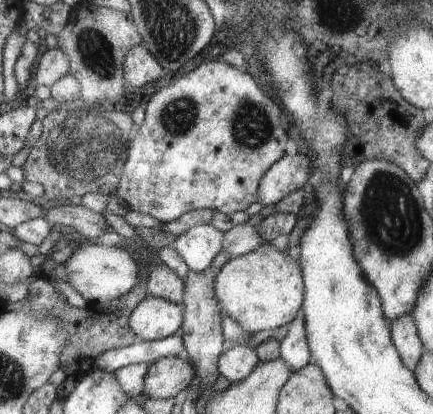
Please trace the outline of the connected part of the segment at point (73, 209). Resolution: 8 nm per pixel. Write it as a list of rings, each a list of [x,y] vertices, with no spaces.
[[[64,203],[63,206],[46,210],[45,218],[50,222],[58,222],[63,227],[76,229],[90,241],[98,239],[100,235],[115,231],[113,225],[104,214],[88,209],[86,206],[75,206],[72,203]]]

